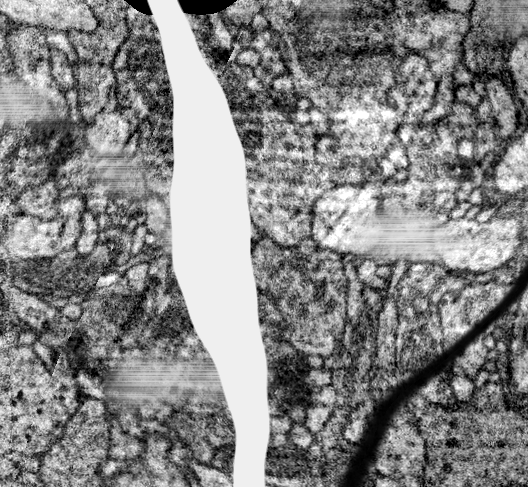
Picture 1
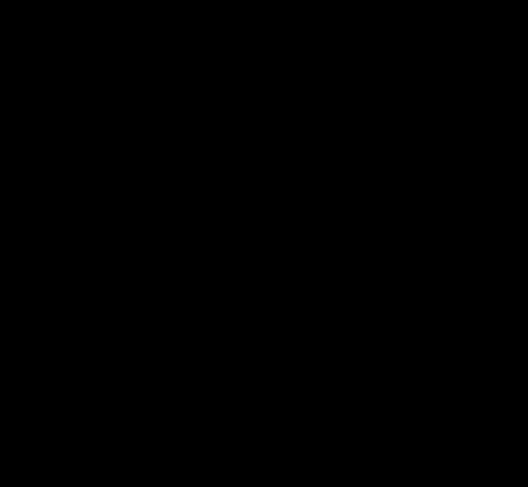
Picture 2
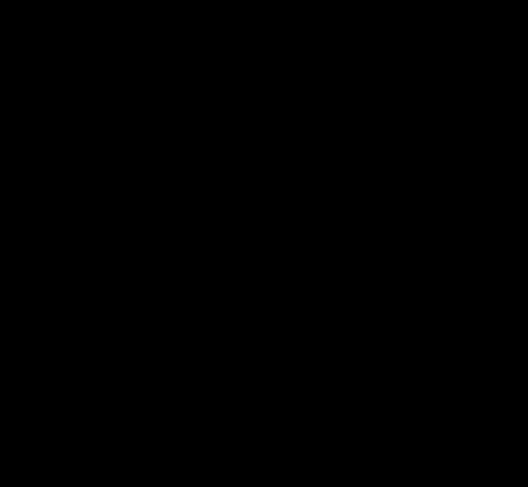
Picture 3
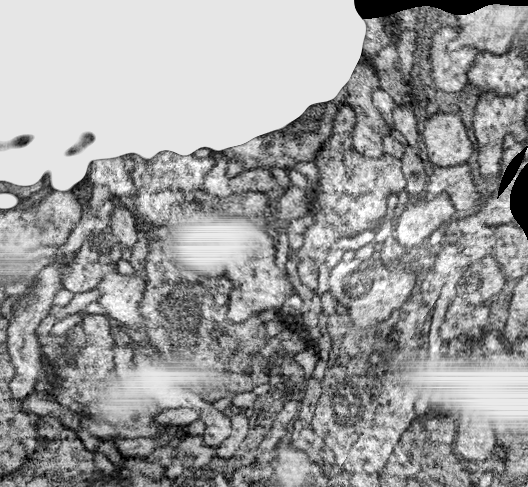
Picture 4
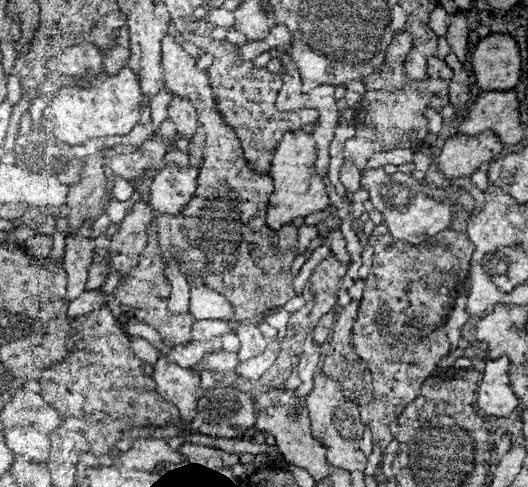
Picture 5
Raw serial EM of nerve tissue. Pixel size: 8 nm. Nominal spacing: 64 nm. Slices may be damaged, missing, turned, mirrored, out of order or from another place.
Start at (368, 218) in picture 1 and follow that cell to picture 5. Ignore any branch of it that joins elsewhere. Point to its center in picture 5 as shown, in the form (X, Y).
(299, 191)

